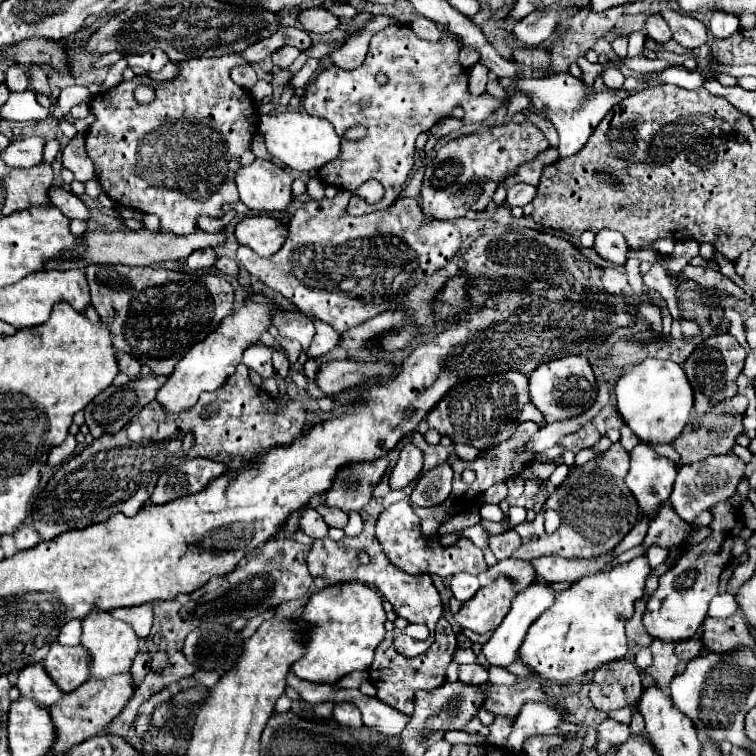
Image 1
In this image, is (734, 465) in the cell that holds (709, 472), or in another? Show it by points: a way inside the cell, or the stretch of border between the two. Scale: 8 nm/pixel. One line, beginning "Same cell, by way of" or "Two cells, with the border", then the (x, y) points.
Same cell, by way of (721, 466)

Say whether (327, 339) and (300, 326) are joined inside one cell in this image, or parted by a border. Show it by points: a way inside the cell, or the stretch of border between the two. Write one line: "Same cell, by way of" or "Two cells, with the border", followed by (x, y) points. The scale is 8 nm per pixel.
Two cells, with the border (306, 354), (308, 349), (310, 349), (312, 339), (315, 335), (314, 320)

